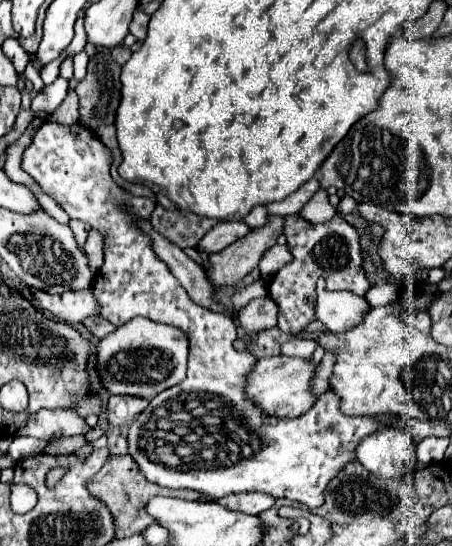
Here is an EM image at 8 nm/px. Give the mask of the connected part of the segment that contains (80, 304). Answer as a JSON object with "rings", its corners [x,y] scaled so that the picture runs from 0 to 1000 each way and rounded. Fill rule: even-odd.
{"rings":[[[206,529],[148,533],[139,540],[77,533],[77,548],[91,555],[95,566],[104,566],[144,592],[184,592],[184,584],[219,577],[219,555],[210,551]]]}

